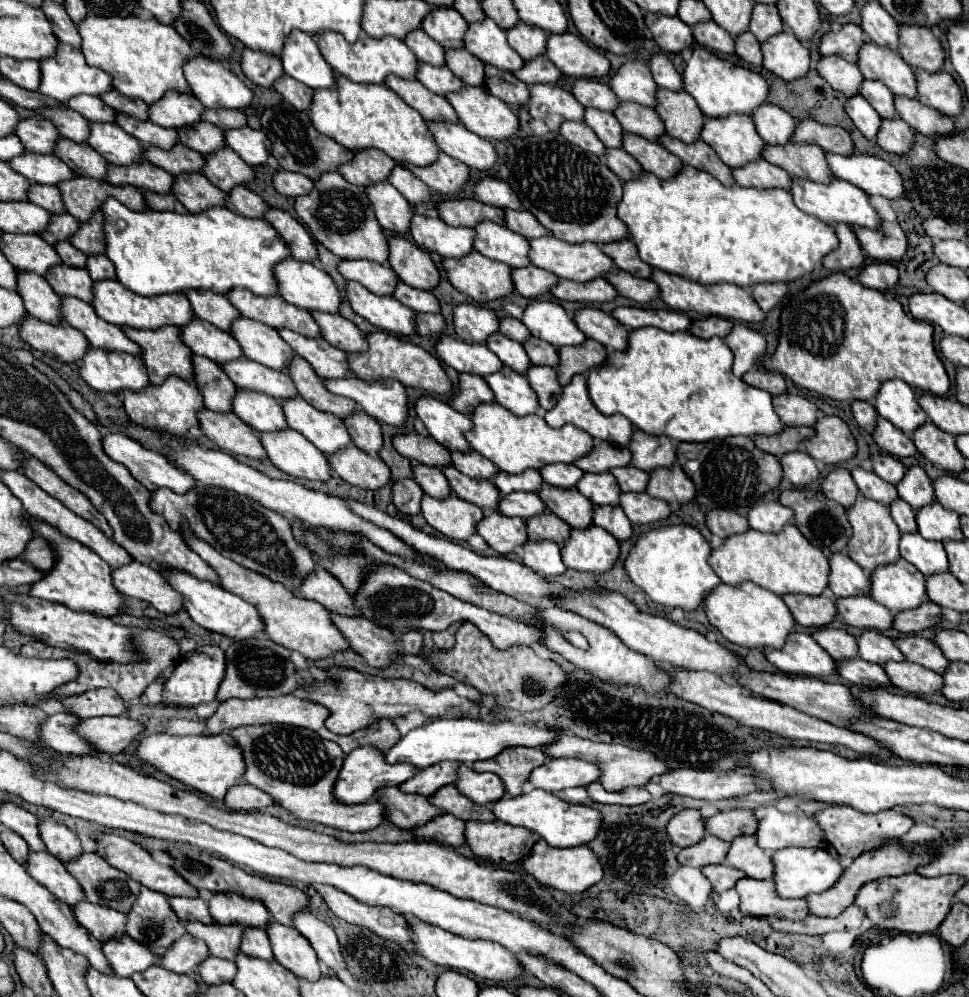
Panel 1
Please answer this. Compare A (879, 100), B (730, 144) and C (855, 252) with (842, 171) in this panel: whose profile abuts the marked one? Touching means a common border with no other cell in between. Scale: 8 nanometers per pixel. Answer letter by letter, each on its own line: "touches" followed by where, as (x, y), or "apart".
A: apart
B: apart
C: apart

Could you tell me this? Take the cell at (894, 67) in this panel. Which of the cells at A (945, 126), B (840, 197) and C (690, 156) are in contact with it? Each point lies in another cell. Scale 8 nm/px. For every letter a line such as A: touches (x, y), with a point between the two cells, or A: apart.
A: touches (906, 96)
B: apart
C: apart

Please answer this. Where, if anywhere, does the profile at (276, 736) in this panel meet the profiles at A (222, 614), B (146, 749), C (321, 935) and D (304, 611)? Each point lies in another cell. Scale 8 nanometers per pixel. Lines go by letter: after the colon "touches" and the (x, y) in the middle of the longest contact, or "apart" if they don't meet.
A: apart
B: touches (239, 751)
C: apart
D: apart

